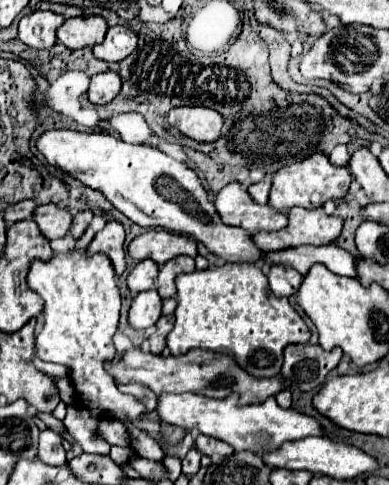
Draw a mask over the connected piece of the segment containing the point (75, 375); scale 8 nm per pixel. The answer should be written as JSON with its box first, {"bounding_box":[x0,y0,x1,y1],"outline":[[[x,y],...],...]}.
{"bounding_box":[28,250,194,458],"outline":[[[72,250],[68,254],[54,254],[54,258],[50,262],[34,262],[28,274],[28,286],[38,292],[44,300],[44,328],[36,338],[36,356],[40,360],[46,362],[56,362],[66,366],[70,372],[70,380],[72,386],[76,390],[78,402],[88,408],[90,416],[94,418],[112,418],[118,422],[132,422],[136,428],[144,430],[148,436],[152,436],[158,444],[162,444],[162,450],[166,456],[174,456],[174,458],[184,458],[188,454],[188,450],[194,448],[194,438],[190,436],[190,432],[186,432],[186,436],[178,442],[178,444],[168,444],[164,442],[162,436],[162,426],[158,422],[152,420],[142,420],[146,414],[146,408],[142,406],[140,400],[136,400],[130,394],[122,394],[116,384],[114,378],[108,374],[108,370],[104,368],[106,362],[112,362],[116,358],[116,348],[112,342],[112,336],[116,334],[118,328],[118,316],[120,316],[120,292],[116,286],[116,274],[112,264],[108,262],[108,258],[104,258],[102,254],[94,254],[88,256],[86,250]]]}

